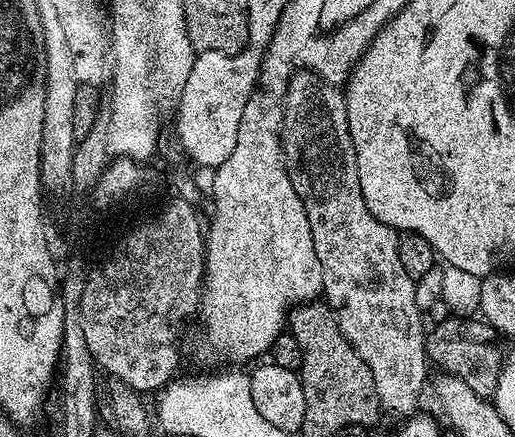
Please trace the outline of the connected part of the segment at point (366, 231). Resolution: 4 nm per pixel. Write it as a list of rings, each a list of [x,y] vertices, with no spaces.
[[[298,71],[291,77],[286,92],[286,103],[282,110],[282,157],[286,160],[286,170],[288,179],[292,179],[292,187],[296,187],[296,195],[304,203],[304,211],[308,215],[308,227],[312,227],[312,243],[316,247],[316,259],[320,259],[322,268],[322,293],[327,305],[332,312],[338,316],[338,326],[340,331],[352,343],[354,350],[368,363],[368,371],[372,371],[372,379],[376,383],[376,395],[378,404],[383,410],[386,409],[396,416],[406,419],[419,408],[418,400],[422,397],[422,388],[427,388],[428,377],[426,381],[426,365],[428,366],[428,333],[424,328],[422,330],[422,318],[424,313],[418,309],[415,300],[415,278],[404,271],[404,266],[400,264],[400,251],[398,250],[398,233],[389,229],[372,211],[368,211],[368,203],[364,203],[364,191],[360,191],[360,175],[358,174],[358,164],[356,163],[356,147],[352,143],[352,135],[348,131],[348,111],[346,110],[346,98],[343,90],[337,85],[331,85],[325,77],[318,76],[313,71]]]

